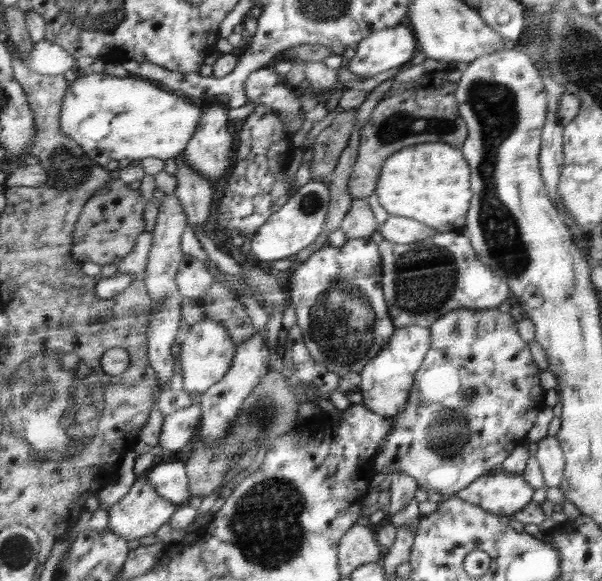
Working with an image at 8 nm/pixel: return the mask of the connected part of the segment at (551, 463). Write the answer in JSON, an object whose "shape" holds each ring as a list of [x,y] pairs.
{"shape":[[[547,436],[538,441],[535,458],[539,461],[544,487],[556,487],[563,480],[565,459],[560,443],[555,437]]]}

